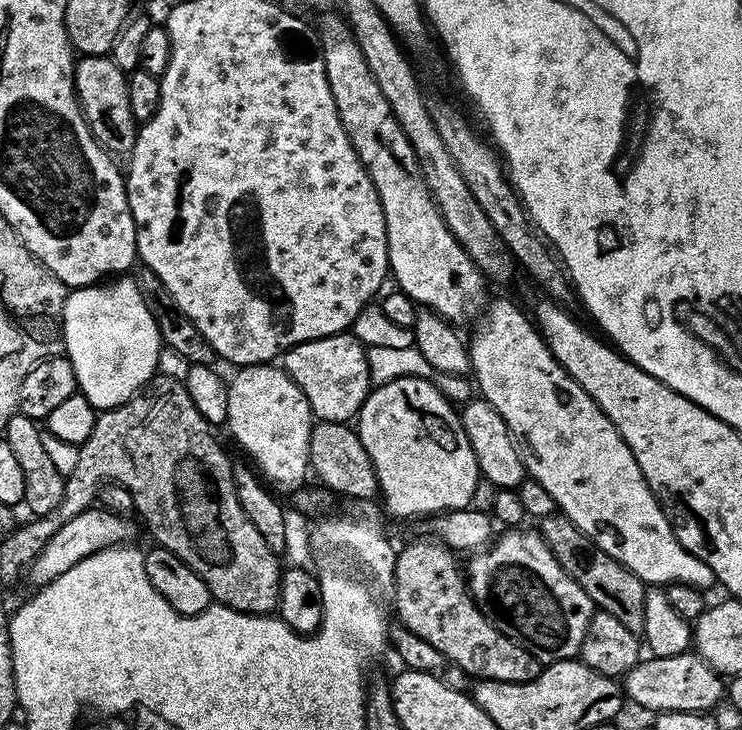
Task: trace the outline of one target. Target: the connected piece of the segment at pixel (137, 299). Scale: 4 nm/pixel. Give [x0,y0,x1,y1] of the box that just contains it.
[64,278,162,410]

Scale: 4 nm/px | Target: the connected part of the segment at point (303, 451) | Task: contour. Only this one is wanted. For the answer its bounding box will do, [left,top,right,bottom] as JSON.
[227,362,314,489]

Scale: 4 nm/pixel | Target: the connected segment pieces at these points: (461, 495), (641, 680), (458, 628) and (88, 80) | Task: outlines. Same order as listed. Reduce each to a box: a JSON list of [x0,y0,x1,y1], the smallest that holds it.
[[358,376,482,517],[622,650,726,714],[392,538,542,682],[76,55,138,157]]

